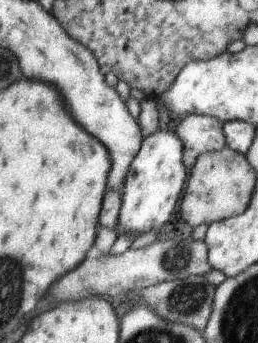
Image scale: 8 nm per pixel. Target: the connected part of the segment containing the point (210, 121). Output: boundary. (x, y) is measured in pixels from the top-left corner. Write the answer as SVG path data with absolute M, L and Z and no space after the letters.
M198 114L186 116L179 122L176 133L183 144L185 168L191 170L199 155L226 147L223 126L224 122L217 118Z

